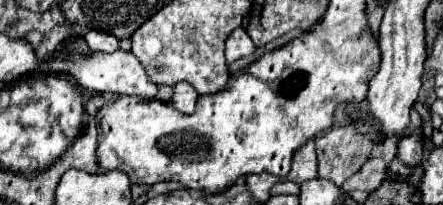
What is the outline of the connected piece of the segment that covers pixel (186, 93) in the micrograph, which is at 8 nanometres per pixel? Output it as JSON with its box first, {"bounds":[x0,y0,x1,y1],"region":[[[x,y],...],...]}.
{"bounds":[172,82,198,114],"region":[[[180,82],[174,86],[172,106],[176,110],[180,110],[182,114],[192,114],[194,106],[196,106],[196,98],[198,98],[198,92],[188,82]]]}

